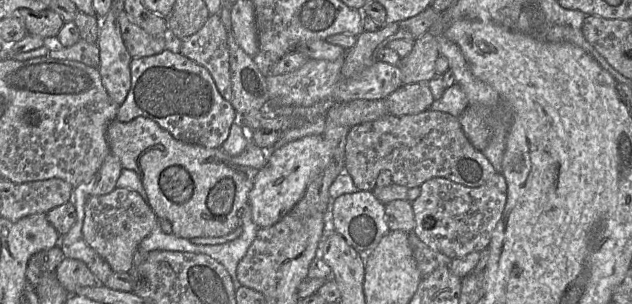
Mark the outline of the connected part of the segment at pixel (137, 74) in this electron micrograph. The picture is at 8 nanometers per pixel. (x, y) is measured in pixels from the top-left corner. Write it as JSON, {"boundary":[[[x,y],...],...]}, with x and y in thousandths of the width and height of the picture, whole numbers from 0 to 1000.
{"boundary":[[[269,115],[269,158],[242,184],[207,194],[207,283],[185,362],[184,391],[204,401],[226,382],[247,401],[283,464],[348,487],[378,375],[366,336],[348,309],[331,234],[282,171],[285,135]]]}

